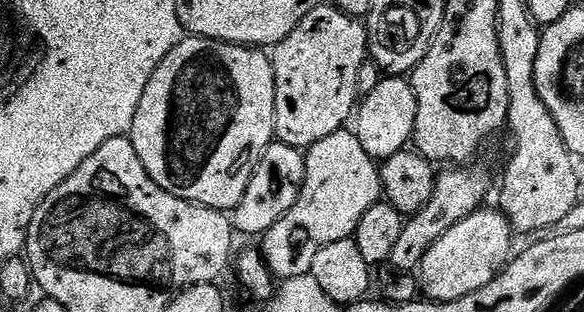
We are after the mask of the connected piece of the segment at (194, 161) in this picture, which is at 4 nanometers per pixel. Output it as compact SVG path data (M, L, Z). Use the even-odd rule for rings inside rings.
M184 35L179 44L173 46L169 54L165 54L161 66L153 70L153 78L149 78L149 86L145 86L145 94L141 94L137 114L131 123L129 139L133 142L133 150L137 150L137 158L141 158L149 178L153 178L153 182L157 182L161 190L194 204L200 204L218 212L230 213L241 202L241 198L245 198L245 190L249 186L255 167L261 162L267 147L275 140L275 75L270 55L255 46L226 44L220 40L206 40L204 36Z

